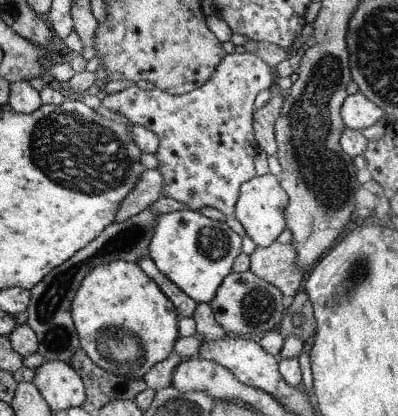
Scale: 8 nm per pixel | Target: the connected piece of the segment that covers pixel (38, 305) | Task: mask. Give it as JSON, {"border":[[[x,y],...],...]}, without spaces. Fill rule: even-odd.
{"border":[[[146,207],[122,222],[110,223],[96,238],[82,246],[70,258],[64,260],[52,270],[49,270],[36,286],[30,290],[30,300],[26,308],[26,324],[30,330],[34,331],[38,348],[36,354],[40,354],[47,361],[68,362],[72,354],[79,349],[78,336],[74,330],[74,323],[70,318],[70,302],[80,286],[80,280],[96,266],[108,264],[114,260],[124,260],[124,262],[134,262],[142,256],[148,256],[148,242],[154,232],[158,214],[150,212]]]}

